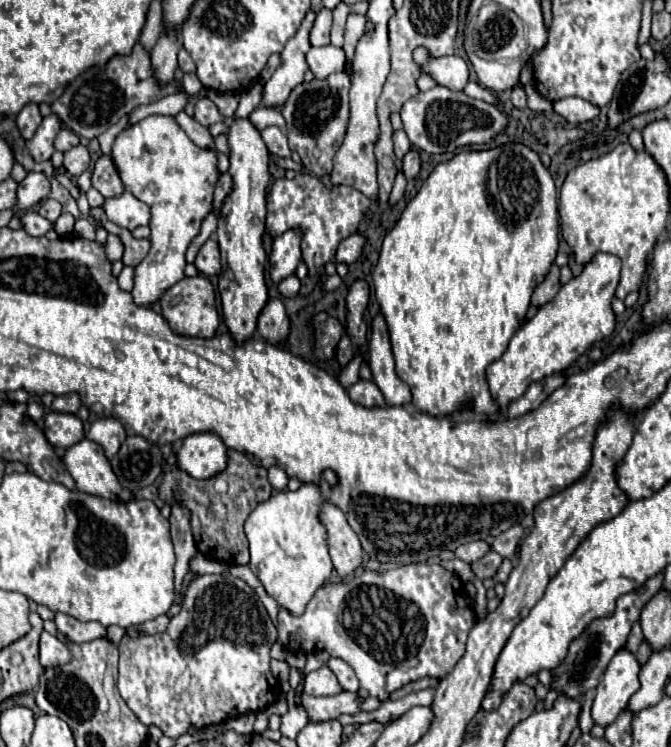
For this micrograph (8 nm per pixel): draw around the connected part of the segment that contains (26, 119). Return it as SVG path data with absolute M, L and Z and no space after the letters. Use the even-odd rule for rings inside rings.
M27 104L17 114L17 126L19 126L19 130L21 130L21 134L23 134L25 140L31 140L33 138L37 126L41 124L41 118L43 116L39 114L39 106L37 104Z

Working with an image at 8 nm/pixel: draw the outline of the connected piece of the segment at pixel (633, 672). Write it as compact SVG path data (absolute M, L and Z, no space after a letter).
M621 650L609 662L591 706L593 722L609 726L627 706L629 698L639 690L639 662L627 650Z

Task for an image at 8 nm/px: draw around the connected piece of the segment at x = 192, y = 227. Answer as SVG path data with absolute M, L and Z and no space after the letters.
M147 116L139 120L137 124L127 126L113 142L111 146L111 158L115 160L115 168L119 172L119 178L123 180L123 186L127 192L131 192L135 198L145 202L151 208L151 250L147 258L135 268L135 288L133 298L139 306L151 306L161 298L161 294L171 288L175 282L179 282L185 274L185 250L189 242L199 234L199 226L203 218L213 208L213 190L219 180L217 170L217 152L211 148L199 148L195 146L189 136L177 126L173 116Z

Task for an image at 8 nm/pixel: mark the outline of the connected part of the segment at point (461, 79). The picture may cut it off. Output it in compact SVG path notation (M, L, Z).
M419 46L413 52L413 60L419 66L419 70L427 76L431 76L437 84L449 88L449 90L463 90L469 80L469 70L463 58L451 54L435 58L427 52L427 48Z

